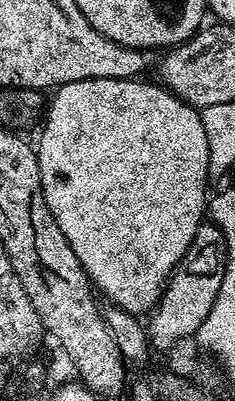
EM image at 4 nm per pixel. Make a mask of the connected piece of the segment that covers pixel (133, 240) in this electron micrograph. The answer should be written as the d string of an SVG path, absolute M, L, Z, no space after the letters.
M90 78L58 87L50 95L49 105L45 110L47 123L43 126L43 135L40 136L39 142L37 141L41 188L45 196L45 204L49 204L49 212L53 212L53 220L57 220L57 228L65 232L65 240L69 240L69 248L77 252L77 260L81 260L83 270L90 278L92 287L101 294L103 292L112 305L119 306L125 312L136 316L150 315L155 309L175 266L185 256L200 226L204 225L205 207L209 202L206 134L205 128L202 127L200 111L187 102L181 101L166 86L156 84L154 81L153 83L143 81L147 80Z

